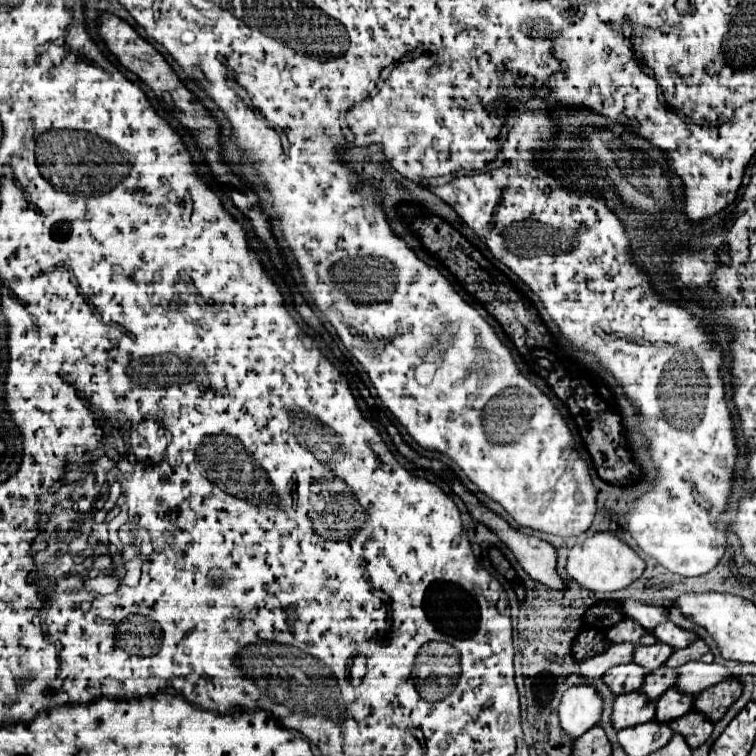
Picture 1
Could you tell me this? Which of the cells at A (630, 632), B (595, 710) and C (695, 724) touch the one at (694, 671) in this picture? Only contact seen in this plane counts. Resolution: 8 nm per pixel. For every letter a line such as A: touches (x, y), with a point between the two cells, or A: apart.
A: apart
B: apart
C: apart

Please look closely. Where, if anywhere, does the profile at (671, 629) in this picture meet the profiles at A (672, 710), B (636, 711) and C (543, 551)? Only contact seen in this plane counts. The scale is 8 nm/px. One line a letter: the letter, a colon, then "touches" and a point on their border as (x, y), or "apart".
A: apart
B: apart
C: apart

